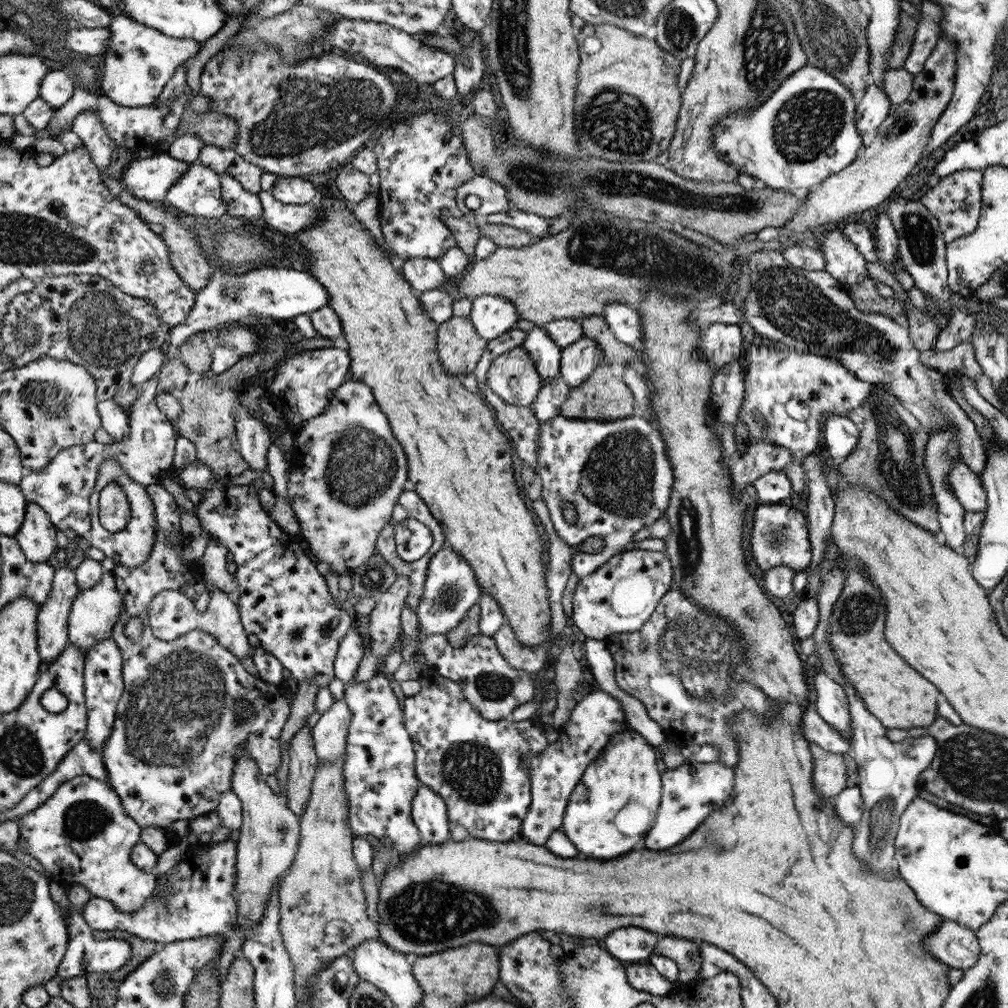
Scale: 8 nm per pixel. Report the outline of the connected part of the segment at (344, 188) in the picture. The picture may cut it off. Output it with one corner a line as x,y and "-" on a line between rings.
351,162
342,167
336,177
336,186
340,190
340,197
352,206
364,200
372,191
369,176
360,172

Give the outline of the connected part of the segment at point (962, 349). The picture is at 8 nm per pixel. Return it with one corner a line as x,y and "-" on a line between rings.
970,340
961,342
946,352
922,351
921,361
945,375
954,370
972,378
974,382
983,375
980,363
975,357
974,345

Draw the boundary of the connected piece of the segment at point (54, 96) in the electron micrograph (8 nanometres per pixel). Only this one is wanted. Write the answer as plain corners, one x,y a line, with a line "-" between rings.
51,67
42,81
39,95
53,109
59,109
72,99
75,90
75,81
68,72
62,68

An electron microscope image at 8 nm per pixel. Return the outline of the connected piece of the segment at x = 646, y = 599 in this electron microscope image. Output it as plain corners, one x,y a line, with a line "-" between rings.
629,547
590,576
579,579
573,596
572,623
587,638
598,640
620,632
636,632
651,617
672,581
672,564
666,554

